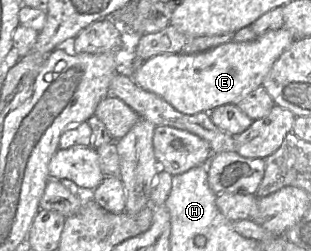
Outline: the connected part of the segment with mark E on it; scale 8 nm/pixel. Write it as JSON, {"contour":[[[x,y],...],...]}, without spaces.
{"contour":[[[285,27],[269,31],[249,42],[228,42],[210,50],[191,54],[163,53],[143,61],[131,73],[133,81],[144,90],[155,93],[184,114],[211,112],[214,108],[237,104],[238,101],[263,84],[275,61],[295,41],[294,36]]]}

